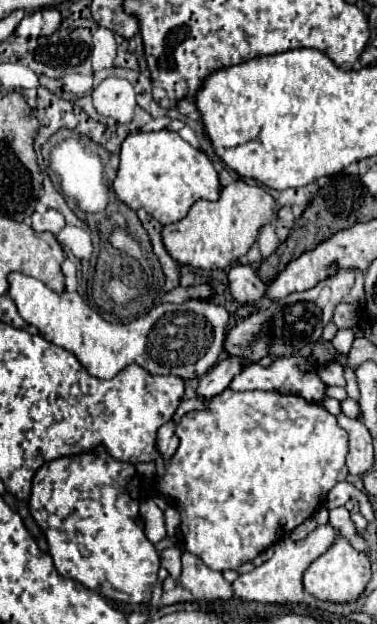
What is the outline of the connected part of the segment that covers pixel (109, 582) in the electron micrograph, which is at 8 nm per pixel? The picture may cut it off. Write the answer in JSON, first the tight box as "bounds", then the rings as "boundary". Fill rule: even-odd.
{"bounds":[29,445,159,603],"boundary":[[[103,445],[97,447],[97,455],[85,451],[81,455],[59,457],[43,463],[33,475],[33,487],[29,497],[29,511],[35,523],[47,537],[49,555],[61,575],[69,575],[69,579],[79,581],[87,589],[91,585],[103,585],[101,595],[113,601],[123,603],[149,603],[151,589],[157,581],[159,571],[159,555],[153,543],[145,537],[143,527],[135,523],[139,515],[139,475],[131,463],[113,459]]]}

